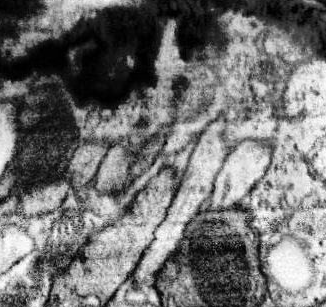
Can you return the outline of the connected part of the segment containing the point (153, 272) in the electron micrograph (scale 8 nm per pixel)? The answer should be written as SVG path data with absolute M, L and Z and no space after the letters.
M217 119L199 135L199 141L197 141L197 145L193 149L191 159L189 159L189 167L187 167L187 171L185 171L185 175L181 179L181 185L179 185L179 189L177 189L177 193L175 193L175 197L173 197L173 201L171 201L171 205L167 209L167 217L157 227L155 241L143 253L139 265L133 271L133 281L135 281L137 287L143 287L143 285L153 287L155 285L159 269L163 269L167 259L171 259L177 253L177 249L179 249L179 245L183 241L183 233L185 233L187 225L197 217L197 213L199 213L201 205L205 203L205 199L209 199L215 175L221 169L221 165L223 165L223 161L225 161L225 157L229 153L227 145L225 145L225 141L221 137L221 131L223 131L223 119Z

